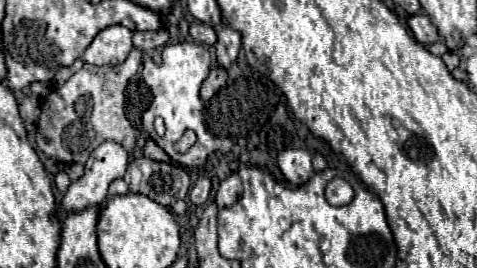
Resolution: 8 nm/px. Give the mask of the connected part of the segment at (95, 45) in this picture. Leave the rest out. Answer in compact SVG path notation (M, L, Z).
M112 25L94 37L82 59L84 63L92 65L116 65L126 61L130 51L132 51L132 31L122 25Z

